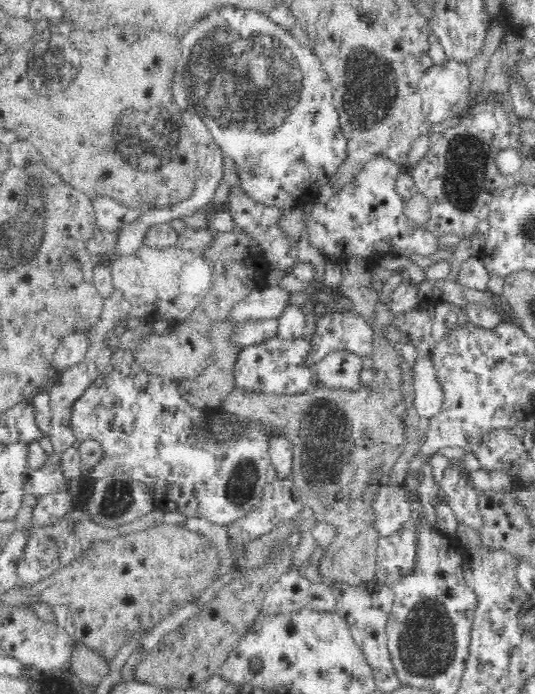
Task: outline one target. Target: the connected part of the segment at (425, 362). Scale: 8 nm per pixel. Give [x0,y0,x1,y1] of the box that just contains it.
[413,356,444,421]

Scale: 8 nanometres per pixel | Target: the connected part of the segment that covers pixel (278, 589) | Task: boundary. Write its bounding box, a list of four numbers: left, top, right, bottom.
[262,571,311,614]

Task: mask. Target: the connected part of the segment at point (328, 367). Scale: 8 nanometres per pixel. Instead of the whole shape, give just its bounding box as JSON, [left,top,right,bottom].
[314,349,361,389]

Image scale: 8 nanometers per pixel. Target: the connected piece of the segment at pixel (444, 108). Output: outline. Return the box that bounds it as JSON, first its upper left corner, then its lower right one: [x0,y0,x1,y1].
[418,59,468,123]

